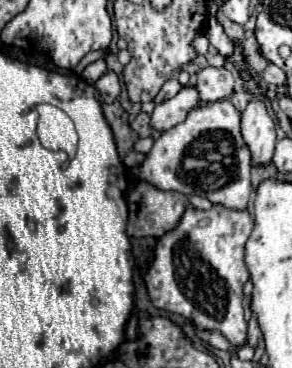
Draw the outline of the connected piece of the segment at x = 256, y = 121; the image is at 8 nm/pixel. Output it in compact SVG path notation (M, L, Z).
M243 73L243 79L247 87L251 89L253 101L247 105L247 109L241 113L241 133L243 139L251 151L251 159L255 167L269 165L273 161L275 151L275 123L267 115L265 105L259 101L259 93L265 93L263 85L257 85L249 73Z

